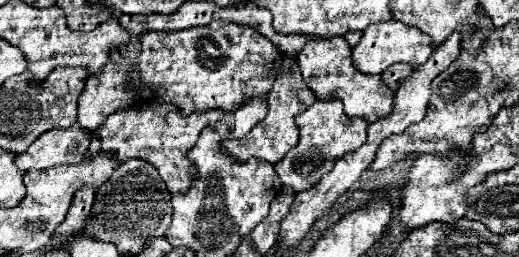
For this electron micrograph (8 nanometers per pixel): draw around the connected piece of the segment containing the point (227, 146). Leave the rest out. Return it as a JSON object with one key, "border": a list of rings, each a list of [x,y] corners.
{"border":[[[285,57],[283,65],[281,65],[281,73],[277,75],[277,79],[273,83],[273,89],[267,95],[267,103],[269,103],[267,117],[263,121],[259,121],[243,139],[223,141],[221,151],[225,155],[237,159],[237,161],[247,161],[247,159],[255,157],[255,159],[265,159],[269,163],[277,163],[299,141],[299,127],[295,123],[295,115],[299,115],[303,109],[309,108],[315,101],[315,95],[301,79],[297,59],[295,57]]]}

